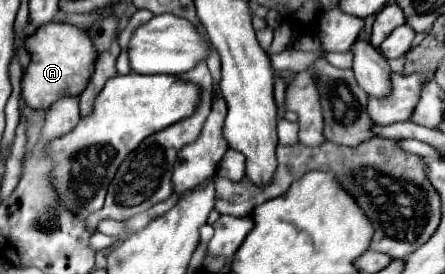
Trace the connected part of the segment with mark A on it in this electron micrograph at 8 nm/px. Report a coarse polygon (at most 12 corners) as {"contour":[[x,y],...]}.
{"contour":[[50,22],[26,46],[22,100],[48,110],[80,96],[98,50],[74,24]]}

